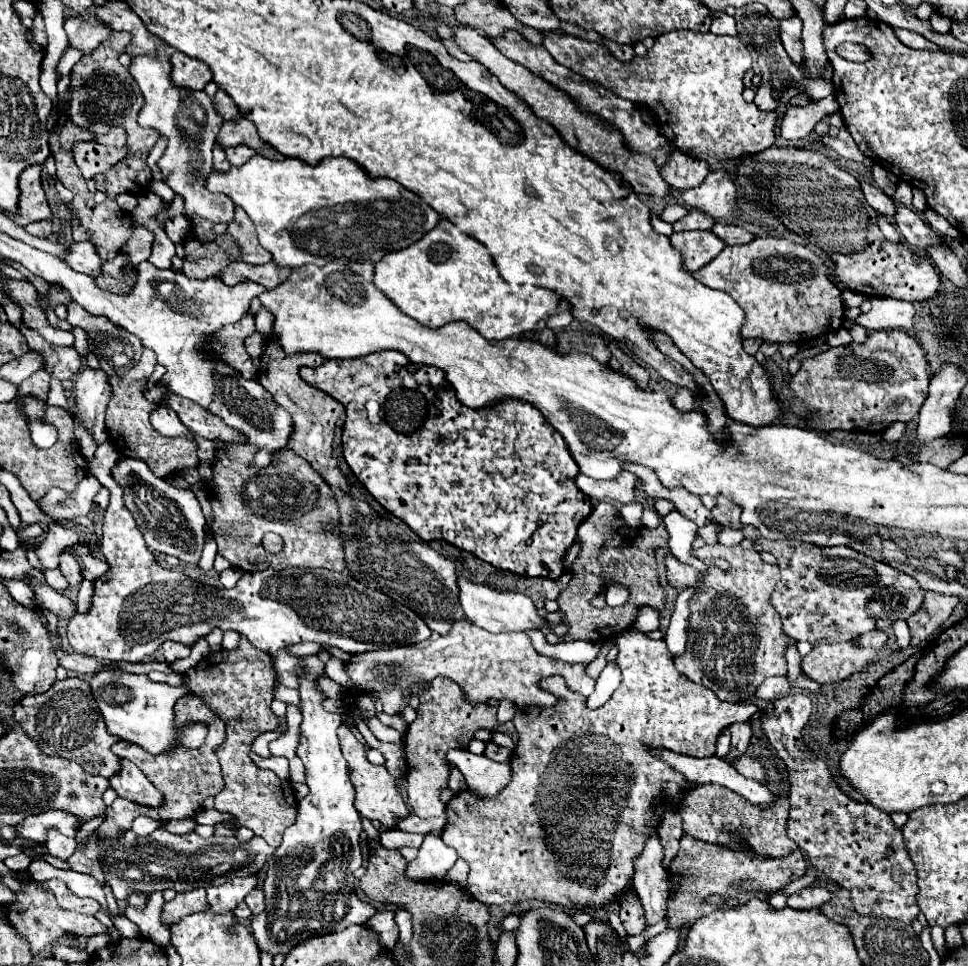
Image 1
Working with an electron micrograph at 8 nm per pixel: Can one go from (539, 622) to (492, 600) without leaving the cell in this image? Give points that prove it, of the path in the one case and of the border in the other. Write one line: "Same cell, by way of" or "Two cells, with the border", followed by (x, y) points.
Same cell, by way of (532, 617)

